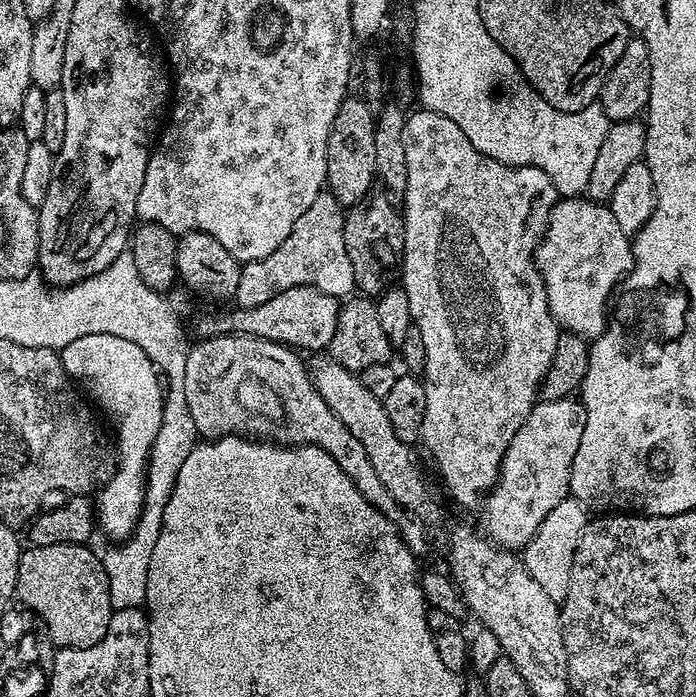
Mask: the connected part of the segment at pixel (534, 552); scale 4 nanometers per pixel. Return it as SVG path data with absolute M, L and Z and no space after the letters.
M571 498L558 502L546 518L542 518L542 526L530 538L530 542L522 549L522 561L531 578L550 594L550 598L563 602L566 590L570 590L570 570L574 566L574 550L578 550L578 542L584 533L584 527L590 519L589 509L582 502Z

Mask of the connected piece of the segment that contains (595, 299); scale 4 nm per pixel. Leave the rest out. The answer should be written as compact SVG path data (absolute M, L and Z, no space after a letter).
M587 198L557 199L548 219L548 230L536 247L535 261L548 291L550 314L557 325L586 341L597 340L609 327L610 301L633 265L632 240L618 226L607 203Z

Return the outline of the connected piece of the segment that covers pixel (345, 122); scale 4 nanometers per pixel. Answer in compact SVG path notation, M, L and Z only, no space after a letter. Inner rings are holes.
M359 95L345 96L342 106L338 106L338 114L334 114L334 126L330 126L328 139L328 178L327 191L331 192L335 200L342 206L356 204L367 192L373 191L376 167L374 166L374 130L376 117L372 116L370 106Z

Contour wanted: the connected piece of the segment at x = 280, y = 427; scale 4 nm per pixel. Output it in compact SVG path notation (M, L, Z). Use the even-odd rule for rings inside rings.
M215 336L209 340L200 340L193 343L188 349L188 357L186 358L186 378L184 379L184 385L186 386L186 406L190 406L190 415L194 418L194 426L197 433L205 441L211 442L213 440L219 440L221 436L242 436L245 438L255 438L260 442L275 442L280 446L299 446L301 444L313 444L318 446L322 450L326 450L326 454L330 454L330 458L334 458L334 462L338 462L338 466L342 466L342 470L352 479L354 486L358 486L358 490L372 503L378 511L382 514L386 514L391 520L396 523L397 528L400 530L400 536L406 542L406 546L411 552L418 558L423 557L423 552L428 548L428 540L424 537L426 528L419 520L415 520L412 516L406 514L404 508L397 504L394 497L391 496L386 490L386 486L382 484L378 474L374 472L374 467L370 464L370 458L367 457L366 450L363 449L362 442L358 442L354 438L354 434L347 429L346 426L337 418L331 410L330 406L326 404L326 399L322 398L322 394L318 392L315 386L315 382L311 378L309 372L309 365L297 355L291 348L287 348L284 344L275 344L269 340L263 340L257 336Z

